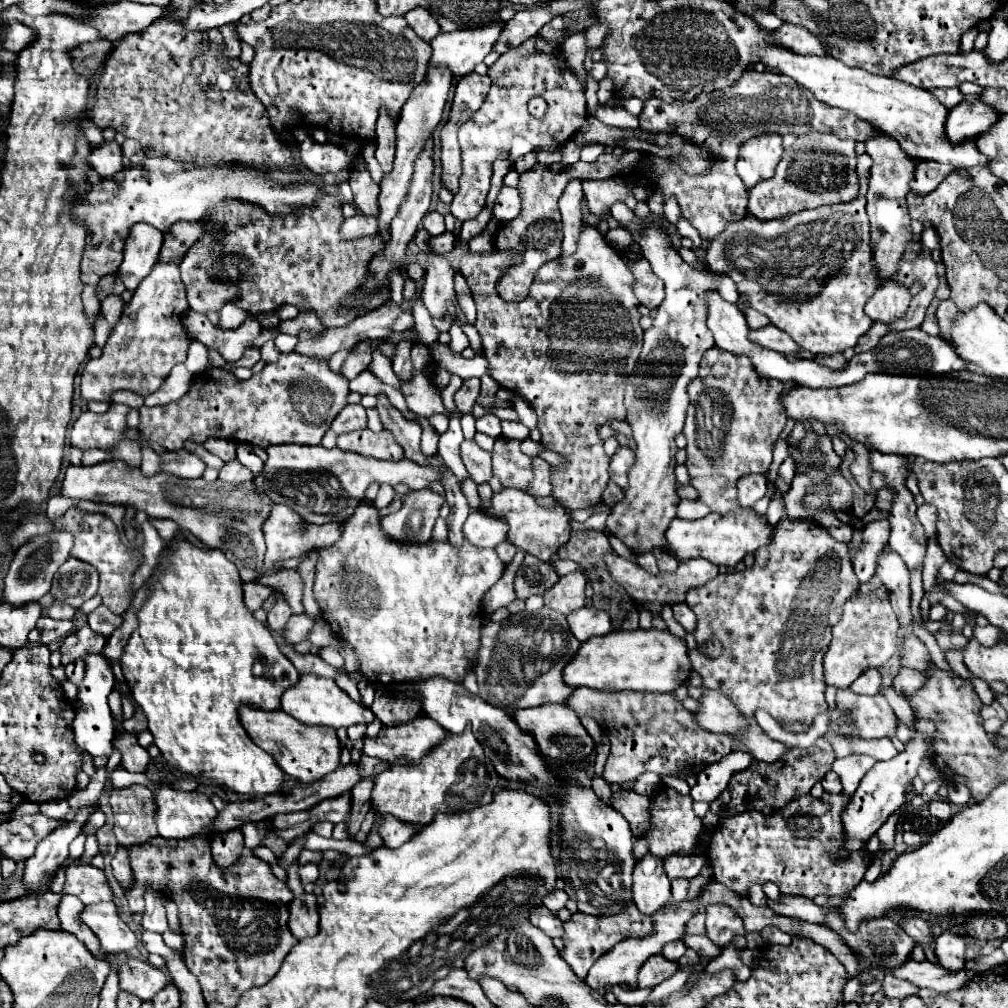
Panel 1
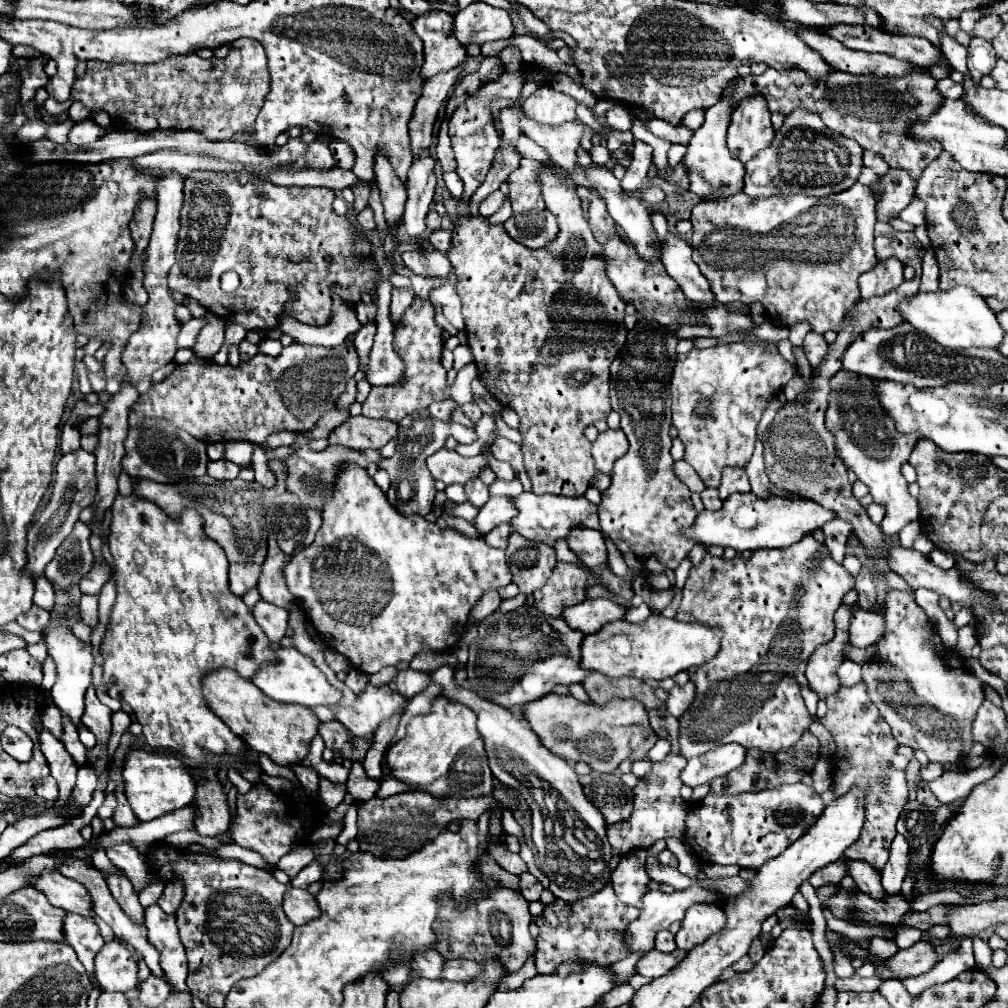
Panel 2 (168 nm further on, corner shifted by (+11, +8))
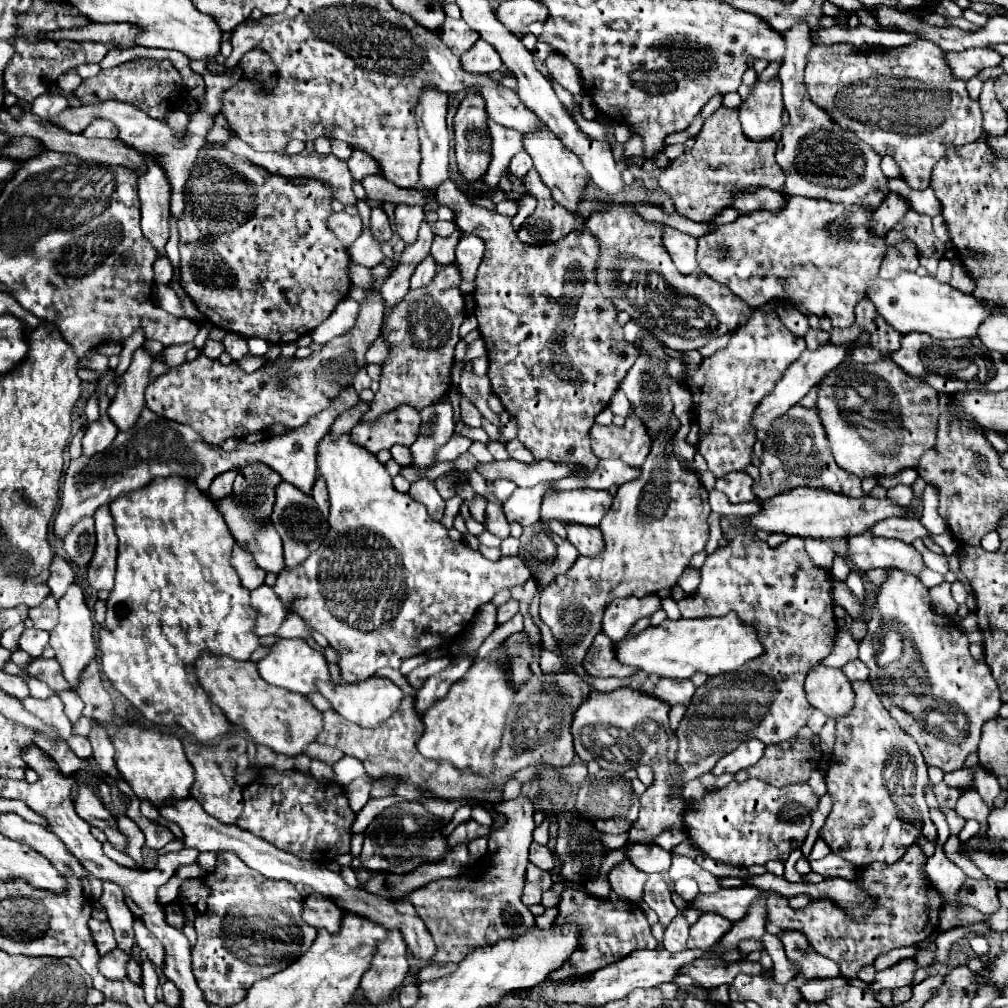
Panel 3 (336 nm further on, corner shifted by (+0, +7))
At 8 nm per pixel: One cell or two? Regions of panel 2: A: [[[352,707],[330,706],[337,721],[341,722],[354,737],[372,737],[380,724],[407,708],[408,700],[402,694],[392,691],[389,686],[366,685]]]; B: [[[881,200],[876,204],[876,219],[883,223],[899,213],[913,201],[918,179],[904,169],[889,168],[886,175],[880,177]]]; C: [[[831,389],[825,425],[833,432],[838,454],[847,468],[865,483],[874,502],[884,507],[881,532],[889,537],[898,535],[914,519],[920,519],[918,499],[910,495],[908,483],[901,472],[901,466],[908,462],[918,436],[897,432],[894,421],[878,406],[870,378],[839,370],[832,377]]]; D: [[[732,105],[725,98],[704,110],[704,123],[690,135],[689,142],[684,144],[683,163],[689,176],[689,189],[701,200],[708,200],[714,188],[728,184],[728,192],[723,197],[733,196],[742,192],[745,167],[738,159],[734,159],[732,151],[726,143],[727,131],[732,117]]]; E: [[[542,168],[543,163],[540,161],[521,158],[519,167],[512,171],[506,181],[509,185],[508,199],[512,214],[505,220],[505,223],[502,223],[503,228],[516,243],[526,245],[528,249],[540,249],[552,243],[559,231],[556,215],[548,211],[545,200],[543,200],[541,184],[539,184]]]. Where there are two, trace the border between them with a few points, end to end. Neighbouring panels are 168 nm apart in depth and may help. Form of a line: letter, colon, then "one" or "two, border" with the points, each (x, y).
A: one
B: one
C: one
D: one
E: one

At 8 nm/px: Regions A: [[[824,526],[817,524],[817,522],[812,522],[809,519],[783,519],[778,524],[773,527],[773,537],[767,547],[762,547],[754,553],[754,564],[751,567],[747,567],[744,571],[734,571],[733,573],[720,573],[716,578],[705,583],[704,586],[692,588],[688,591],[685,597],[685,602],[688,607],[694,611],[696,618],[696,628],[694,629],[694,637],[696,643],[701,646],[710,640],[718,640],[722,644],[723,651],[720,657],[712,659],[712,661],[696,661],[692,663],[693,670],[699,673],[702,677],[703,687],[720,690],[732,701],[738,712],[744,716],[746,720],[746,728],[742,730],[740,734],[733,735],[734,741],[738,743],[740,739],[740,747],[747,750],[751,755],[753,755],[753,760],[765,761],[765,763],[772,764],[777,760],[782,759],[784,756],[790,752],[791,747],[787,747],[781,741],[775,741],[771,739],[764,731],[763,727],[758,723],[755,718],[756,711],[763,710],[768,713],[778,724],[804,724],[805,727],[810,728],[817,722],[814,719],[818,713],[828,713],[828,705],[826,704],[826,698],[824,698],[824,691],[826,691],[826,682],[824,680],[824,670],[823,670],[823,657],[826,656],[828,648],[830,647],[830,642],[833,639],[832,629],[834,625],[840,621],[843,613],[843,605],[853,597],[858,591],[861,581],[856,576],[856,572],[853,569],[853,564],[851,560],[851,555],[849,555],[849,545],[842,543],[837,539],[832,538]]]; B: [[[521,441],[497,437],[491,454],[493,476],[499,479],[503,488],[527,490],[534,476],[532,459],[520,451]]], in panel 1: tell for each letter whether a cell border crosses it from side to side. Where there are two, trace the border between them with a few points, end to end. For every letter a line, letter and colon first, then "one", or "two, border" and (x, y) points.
A: one
B: one

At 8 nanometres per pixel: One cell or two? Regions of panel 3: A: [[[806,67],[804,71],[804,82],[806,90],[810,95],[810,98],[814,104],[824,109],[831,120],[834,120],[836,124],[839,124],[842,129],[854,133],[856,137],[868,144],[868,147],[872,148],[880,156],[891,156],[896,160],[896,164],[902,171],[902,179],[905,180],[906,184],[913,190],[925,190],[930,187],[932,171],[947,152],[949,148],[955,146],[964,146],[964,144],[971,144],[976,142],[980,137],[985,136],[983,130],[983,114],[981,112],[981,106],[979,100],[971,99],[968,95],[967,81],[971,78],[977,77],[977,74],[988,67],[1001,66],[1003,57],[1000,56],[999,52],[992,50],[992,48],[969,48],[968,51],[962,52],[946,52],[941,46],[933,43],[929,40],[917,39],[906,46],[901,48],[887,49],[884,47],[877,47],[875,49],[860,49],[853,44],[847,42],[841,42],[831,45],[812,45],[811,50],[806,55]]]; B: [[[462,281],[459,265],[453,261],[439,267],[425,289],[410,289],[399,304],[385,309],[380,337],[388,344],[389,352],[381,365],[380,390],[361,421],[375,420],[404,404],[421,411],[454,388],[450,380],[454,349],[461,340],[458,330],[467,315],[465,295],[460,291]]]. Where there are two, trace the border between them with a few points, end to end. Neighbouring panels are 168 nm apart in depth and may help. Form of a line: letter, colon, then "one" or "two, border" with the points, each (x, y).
A: two, border (946, 52), (945, 56), (951, 72), (956, 77), (966, 81)
B: one

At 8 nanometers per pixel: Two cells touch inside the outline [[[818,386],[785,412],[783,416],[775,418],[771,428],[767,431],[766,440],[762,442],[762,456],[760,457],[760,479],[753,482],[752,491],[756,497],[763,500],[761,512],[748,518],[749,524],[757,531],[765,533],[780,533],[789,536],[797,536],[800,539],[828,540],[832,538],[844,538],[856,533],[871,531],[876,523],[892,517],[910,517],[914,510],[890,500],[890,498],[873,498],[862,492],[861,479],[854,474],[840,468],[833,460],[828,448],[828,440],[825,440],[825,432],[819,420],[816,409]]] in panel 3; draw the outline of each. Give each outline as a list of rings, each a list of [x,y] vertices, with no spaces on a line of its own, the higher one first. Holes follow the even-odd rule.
[[[817,385],[813,386],[799,404],[792,406],[783,416],[775,418],[767,431],[768,436],[762,442],[760,479],[753,482],[752,486],[752,491],[758,499],[766,501],[798,487],[831,489],[851,497],[865,496],[861,479],[840,468],[833,460],[828,440],[825,440],[824,428],[817,415],[817,389]]]
[[[793,488],[761,503],[761,512],[748,518],[757,531],[797,536],[800,539],[828,540],[871,531],[876,523],[892,517],[910,517],[914,510],[890,500],[872,496],[851,497],[824,488]]]

